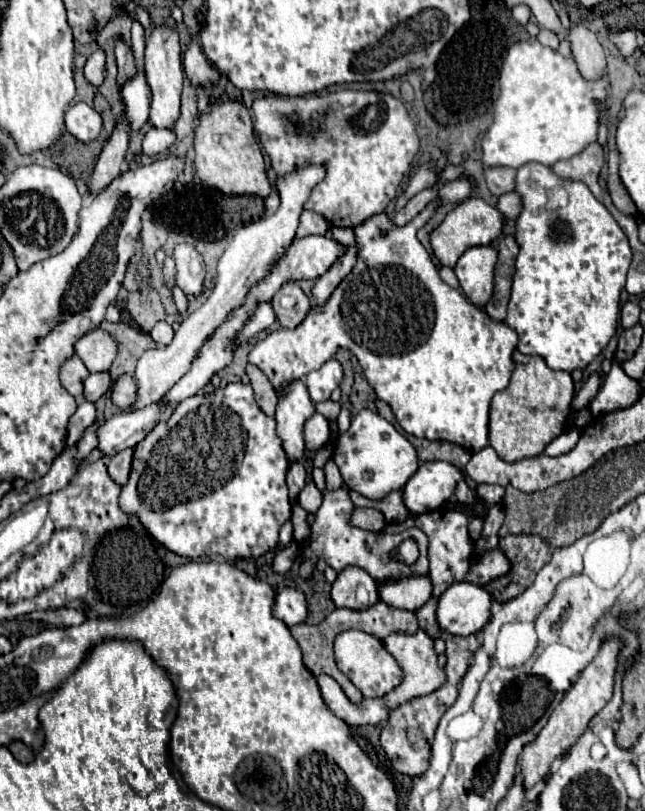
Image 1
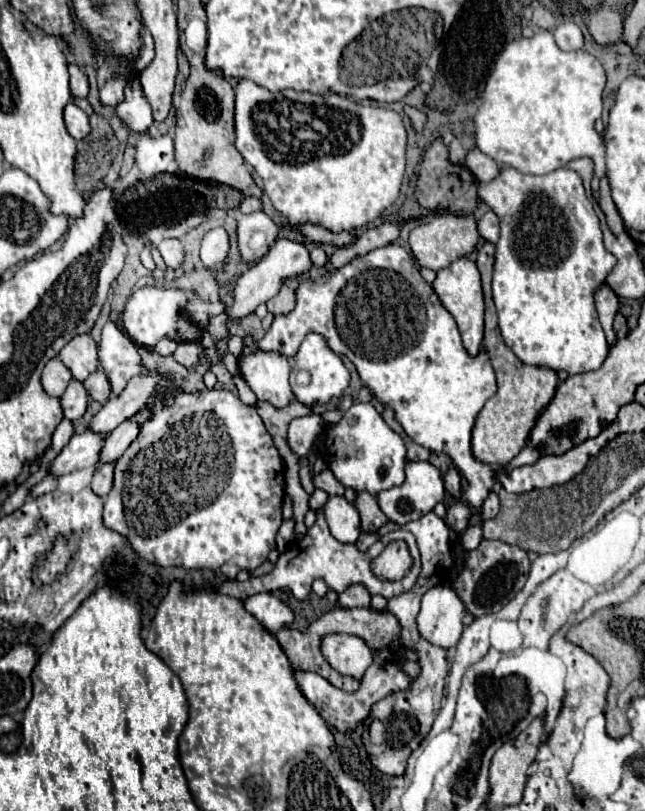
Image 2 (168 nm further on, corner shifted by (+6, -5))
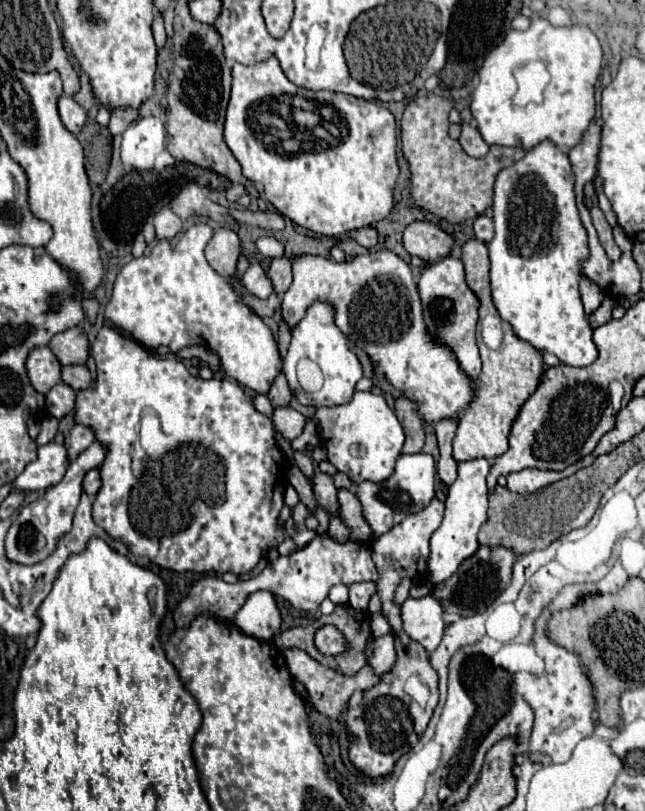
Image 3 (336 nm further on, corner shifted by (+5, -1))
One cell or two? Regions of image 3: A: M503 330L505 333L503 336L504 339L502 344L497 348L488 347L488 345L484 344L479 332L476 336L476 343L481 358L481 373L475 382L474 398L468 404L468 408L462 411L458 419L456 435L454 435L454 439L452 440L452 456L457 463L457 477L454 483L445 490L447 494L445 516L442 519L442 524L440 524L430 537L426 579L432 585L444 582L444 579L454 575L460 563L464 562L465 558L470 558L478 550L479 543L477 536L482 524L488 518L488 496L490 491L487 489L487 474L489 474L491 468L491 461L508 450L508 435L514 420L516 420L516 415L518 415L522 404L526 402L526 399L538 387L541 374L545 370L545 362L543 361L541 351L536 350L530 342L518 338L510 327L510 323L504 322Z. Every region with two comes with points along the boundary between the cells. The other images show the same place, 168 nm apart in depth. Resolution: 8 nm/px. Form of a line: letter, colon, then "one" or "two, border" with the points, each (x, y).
A: two, border (490, 462), (484, 457), (474, 457), (457, 463)

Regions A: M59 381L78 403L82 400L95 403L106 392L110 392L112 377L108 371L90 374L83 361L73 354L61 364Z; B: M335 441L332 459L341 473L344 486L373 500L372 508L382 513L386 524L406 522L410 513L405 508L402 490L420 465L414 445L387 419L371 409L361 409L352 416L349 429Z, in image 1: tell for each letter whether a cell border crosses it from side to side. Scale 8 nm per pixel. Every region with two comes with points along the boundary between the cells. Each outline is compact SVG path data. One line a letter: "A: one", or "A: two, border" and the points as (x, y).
A: two, border (90, 374), (82, 382), (83, 399)
B: two, border (401, 490), (393, 490), (381, 498), (373, 500)

